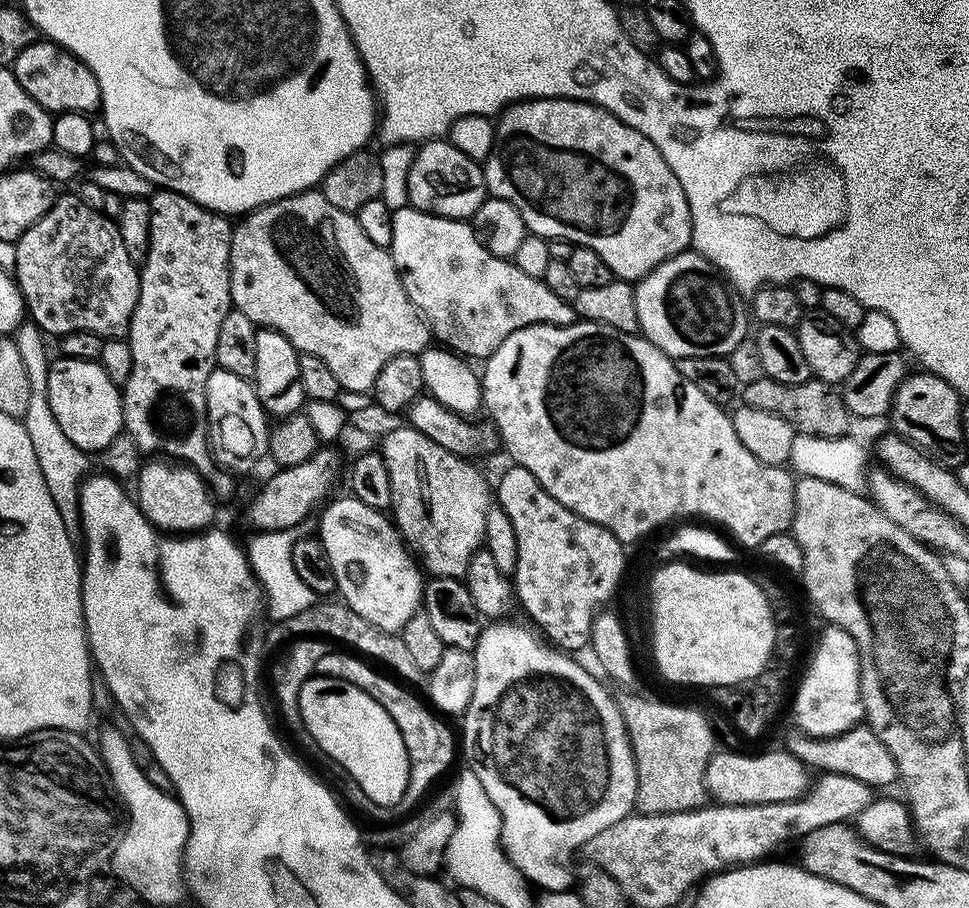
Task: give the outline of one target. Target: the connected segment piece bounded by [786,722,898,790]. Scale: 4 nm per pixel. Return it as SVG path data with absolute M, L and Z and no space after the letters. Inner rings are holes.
M864 722L855 724L853 728L837 736L823 738L807 736L805 732L792 730L788 736L786 749L808 770L817 768L817 773L820 774L838 774L846 778L854 778L873 790L888 788L892 783L895 785L898 780L898 766L894 766L894 758L890 758L890 750L882 746L878 734L874 734L874 730Z

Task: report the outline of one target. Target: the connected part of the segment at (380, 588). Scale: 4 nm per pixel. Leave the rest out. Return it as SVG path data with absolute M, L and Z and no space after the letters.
M345 494L341 500L334 500L319 513L321 516L318 539L326 550L330 570L336 579L336 592L344 595L341 596L343 603L350 605L358 614L362 614L362 618L366 618L366 622L378 626L383 632L399 633L404 624L410 622L413 614L421 611L425 577L422 575L413 553L401 540L395 523L384 512L379 512L358 502L351 494Z

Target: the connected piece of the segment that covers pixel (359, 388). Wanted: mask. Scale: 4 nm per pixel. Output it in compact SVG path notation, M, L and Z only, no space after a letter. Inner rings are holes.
M318 190L295 192L281 200L275 200L269 204L261 204L253 208L243 217L241 224L237 223L232 230L232 249L230 250L230 286L232 287L232 302L235 311L246 314L250 322L254 322L260 328L273 328L275 332L281 332L296 347L297 352L314 354L314 358L322 358L326 367L338 378L341 389L346 392L371 393L376 386L378 374L382 374L382 366L390 362L395 356L416 356L429 347L430 329L419 310L410 302L406 290L400 281L398 270L394 266L394 258L391 251L382 246L374 246L366 234L362 234L362 226L358 226L355 215L346 210L338 210L338 206L326 202L326 198Z

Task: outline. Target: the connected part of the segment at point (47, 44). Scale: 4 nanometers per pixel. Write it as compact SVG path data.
M47 38L37 39L36 43L26 46L10 67L18 78L18 86L22 86L22 90L26 90L26 94L30 94L30 98L34 98L34 102L38 102L38 106L45 108L49 114L92 114L101 107L98 78L83 60Z

